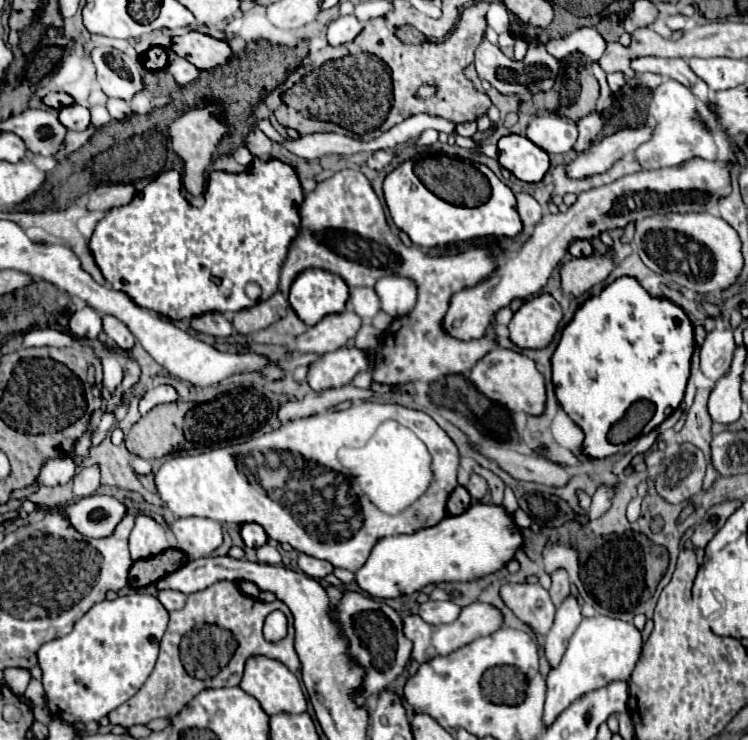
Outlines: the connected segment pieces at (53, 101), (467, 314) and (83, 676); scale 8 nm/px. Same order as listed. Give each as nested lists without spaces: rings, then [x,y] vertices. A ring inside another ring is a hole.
[[[50,92],[42,98],[42,102],[50,108],[62,108],[62,106],[70,106],[74,100],[68,94],[60,94],[60,92]]]
[[[690,158],[680,166],[626,174],[612,184],[582,192],[578,200],[568,208],[568,212],[564,214],[546,212],[542,220],[536,224],[534,234],[522,246],[520,254],[504,260],[488,280],[480,282],[474,288],[466,288],[454,294],[450,300],[448,314],[444,318],[444,328],[460,340],[482,338],[492,318],[502,306],[508,306],[512,298],[534,296],[544,288],[546,280],[550,278],[558,262],[564,258],[574,238],[590,240],[604,230],[626,226],[632,220],[642,220],[654,214],[706,212],[706,208],[716,206],[720,198],[732,192],[730,170],[732,170],[732,162],[728,160]]]
[[[134,592],[112,602],[104,600],[102,604],[94,604],[94,608],[74,624],[70,634],[42,644],[38,662],[44,672],[42,684],[52,716],[68,724],[88,724],[108,716],[132,698],[154,670],[166,626],[168,610],[160,600]]]

